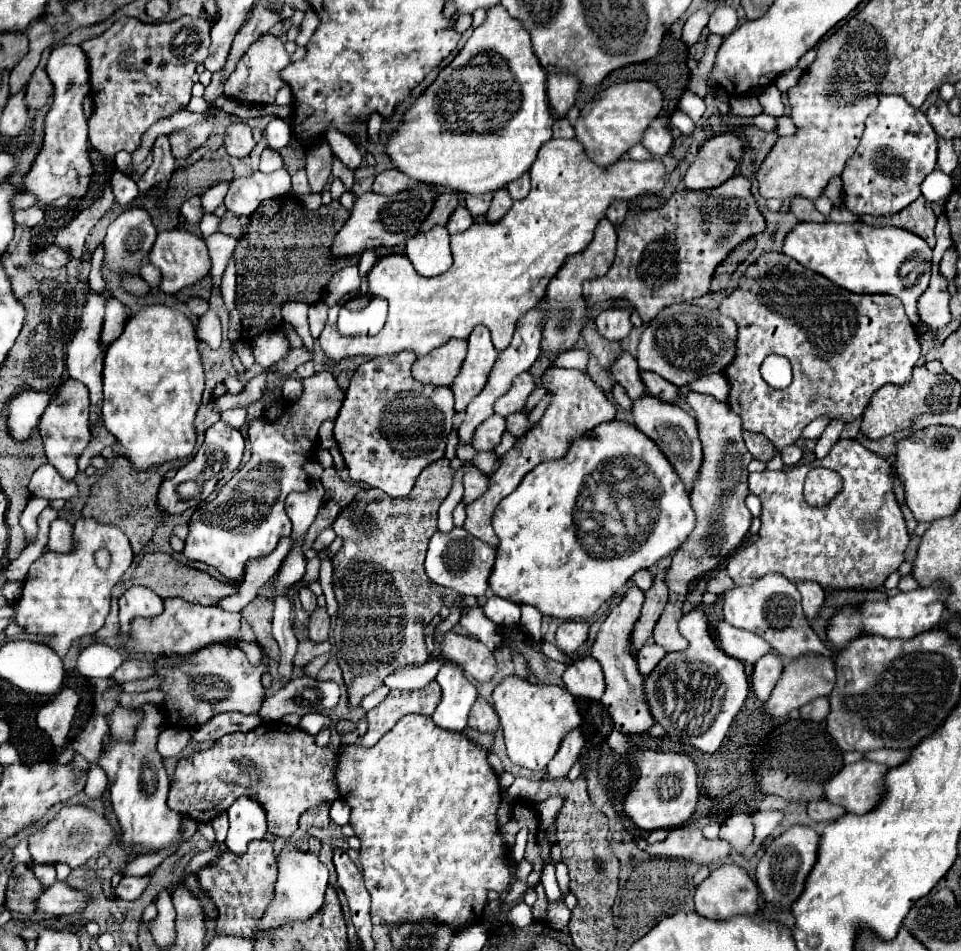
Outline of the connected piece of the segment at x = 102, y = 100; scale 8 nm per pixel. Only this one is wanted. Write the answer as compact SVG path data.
M122 17L122 19L118 19L108 31L104 31L104 33L98 35L98 37L92 37L92 39L84 41L80 47L84 49L84 53L88 55L88 61L90 61L90 85L92 85L90 95L92 95L92 103L94 103L94 111L92 111L92 115L90 115L90 121L88 121L88 125L90 125L90 145L92 145L96 151L100 151L102 155L114 157L118 151L128 151L128 153L136 151L136 149L140 147L142 135L146 133L146 129L148 129L150 125L154 125L154 123L156 123L158 119L162 119L162 117L170 117L170 115L178 113L180 109L184 109L184 107L190 103L190 97L192 97L190 91L192 91L192 85L194 85L194 83L192 83L192 75L194 75L194 71L196 71L196 65L204 63L204 59L208 57L208 47L210 47L210 21L208 21L206 17L180 17L180 19L170 21L170 23L142 23L142 21L138 21L138 19L132 19L132 17Z

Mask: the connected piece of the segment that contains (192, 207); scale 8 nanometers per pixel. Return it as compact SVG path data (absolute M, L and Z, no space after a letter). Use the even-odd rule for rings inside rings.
M190 197L190 199L184 201L180 207L182 207L180 213L182 213L184 219L186 219L186 225L188 225L188 227L198 227L198 225L200 225L200 219L204 217L204 211L202 211L202 207L200 207L200 197Z

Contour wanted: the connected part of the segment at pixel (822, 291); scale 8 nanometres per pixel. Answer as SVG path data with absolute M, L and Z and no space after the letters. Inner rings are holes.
M764 253L758 263L750 265L740 287L722 301L720 313L738 323L738 355L726 369L732 385L728 405L744 421L746 431L766 435L776 449L792 445L802 429L816 417L852 423L860 419L870 403L870 397L884 385L906 385L912 379L912 369L920 357L920 343L910 325L902 301L892 295L856 295L826 277L802 267L784 253ZM770 355L784 355L792 363L794 381L786 389L772 389L760 375L762 361Z

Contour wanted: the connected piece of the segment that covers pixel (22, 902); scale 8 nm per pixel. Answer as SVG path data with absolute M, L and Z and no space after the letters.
M16 865L14 873L8 881L6 889L6 905L8 909L24 915L32 915L36 911L36 899L44 891L44 885L34 877L28 865Z

